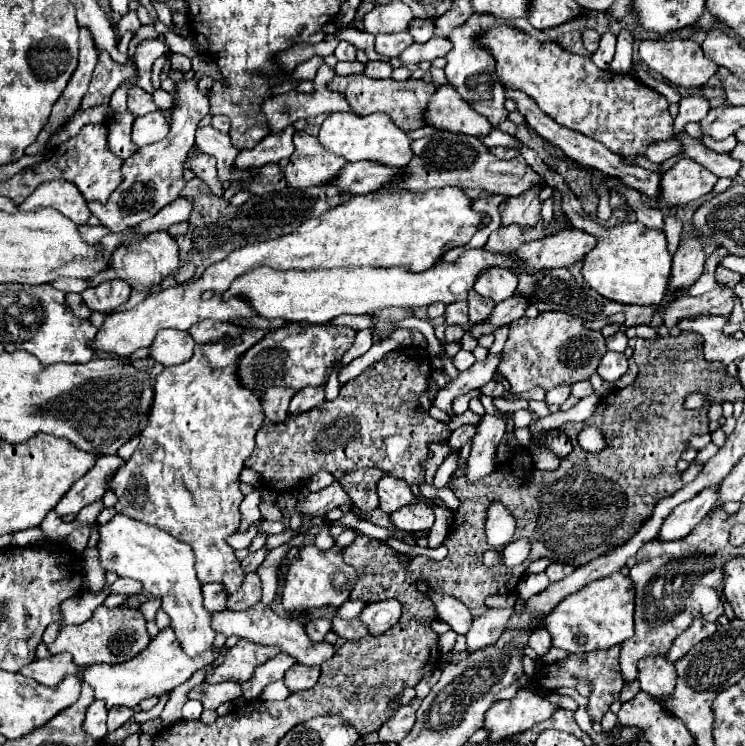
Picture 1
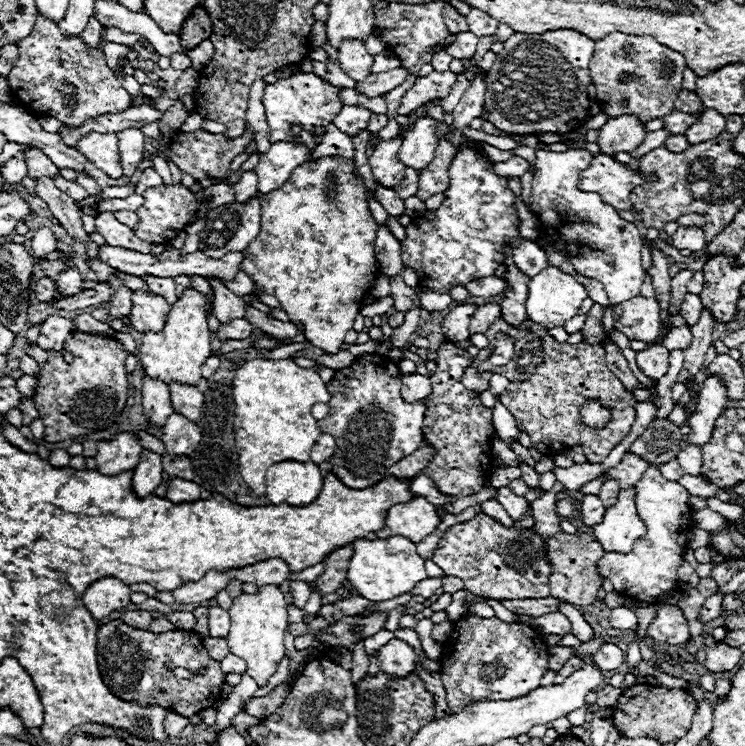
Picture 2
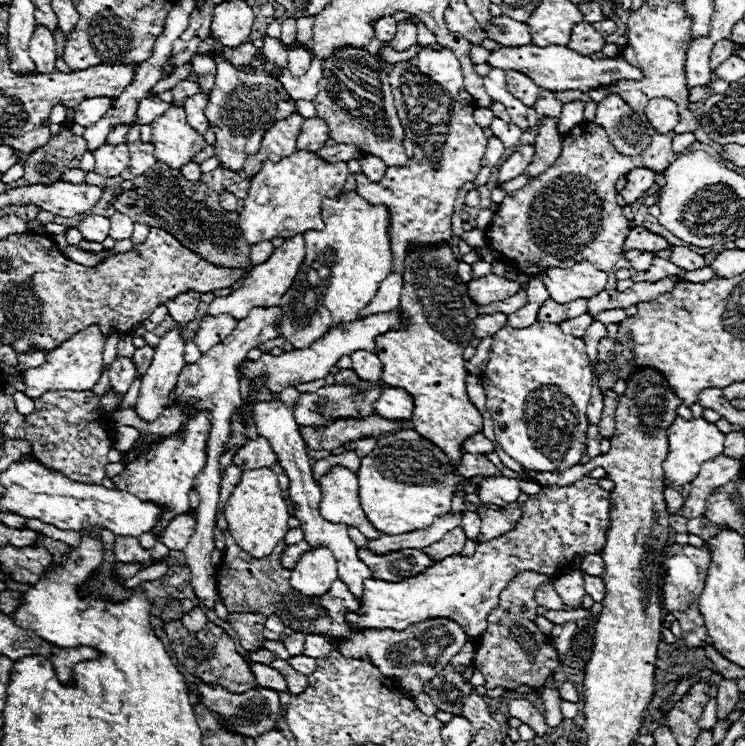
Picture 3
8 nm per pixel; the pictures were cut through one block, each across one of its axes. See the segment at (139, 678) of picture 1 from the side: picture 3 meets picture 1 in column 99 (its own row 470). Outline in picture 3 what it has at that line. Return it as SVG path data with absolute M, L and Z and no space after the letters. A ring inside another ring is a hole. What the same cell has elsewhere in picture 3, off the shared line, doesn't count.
M676 418L676 422L668 428L668 442L670 442L670 452L664 460L664 474L666 478L676 484L676 486L684 486L686 482L692 482L696 478L696 474L700 472L700 466L710 460L716 458L718 454L724 452L724 432L718 430L718 426L714 422L708 422L704 418L692 418L692 420L684 420L684 418Z

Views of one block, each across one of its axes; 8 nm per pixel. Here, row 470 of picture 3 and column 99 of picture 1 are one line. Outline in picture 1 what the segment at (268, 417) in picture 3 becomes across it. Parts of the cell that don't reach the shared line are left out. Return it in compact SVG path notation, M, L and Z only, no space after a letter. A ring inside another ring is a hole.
M112 280L112 282L98 284L94 288L88 288L86 292L82 292L82 298L90 310L110 314L130 298L130 292L132 288L124 284L124 280Z

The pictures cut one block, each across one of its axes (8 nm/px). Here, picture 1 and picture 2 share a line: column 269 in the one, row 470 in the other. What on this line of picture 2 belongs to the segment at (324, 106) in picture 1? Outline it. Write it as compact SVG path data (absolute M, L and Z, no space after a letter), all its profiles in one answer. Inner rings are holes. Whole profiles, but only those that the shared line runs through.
M120 432L114 440L98 444L96 468L100 474L120 474L140 462L142 450L134 432Z

